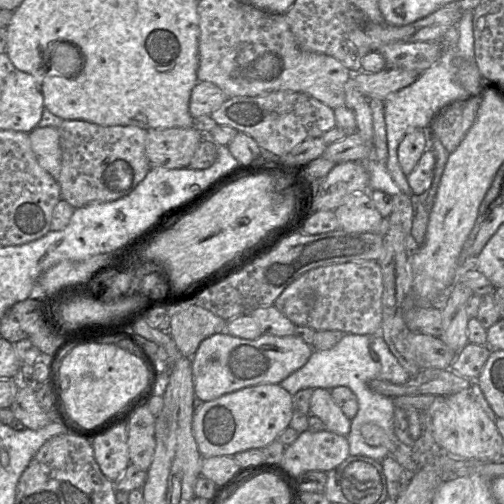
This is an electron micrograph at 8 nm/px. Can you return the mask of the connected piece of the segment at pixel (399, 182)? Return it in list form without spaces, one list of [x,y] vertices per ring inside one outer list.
[[[473,9],[464,10],[458,22],[459,41],[456,50],[443,50],[438,62],[419,75],[413,84],[389,94],[384,100],[388,149],[386,167],[396,185],[408,196],[411,196],[413,192],[398,161],[398,146],[408,132],[414,129],[425,129],[430,120],[444,107],[452,103],[453,100],[468,94],[453,79],[449,71],[449,62],[454,57],[475,60],[473,17]]]

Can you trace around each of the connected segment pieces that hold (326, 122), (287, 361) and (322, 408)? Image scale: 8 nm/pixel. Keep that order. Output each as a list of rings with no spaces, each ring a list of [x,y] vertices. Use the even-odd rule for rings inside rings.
[[[273,91],[254,97],[235,96],[226,101],[210,117],[218,125],[226,125],[252,137],[262,150],[281,157],[308,138],[321,137],[336,126],[334,110],[309,94]]]
[[[217,333],[204,339],[192,361],[194,393],[203,402],[259,384],[280,384],[293,372],[303,367],[313,353],[313,347],[297,336],[263,334],[248,340],[228,333]]]
[[[315,388],[310,401],[310,414],[321,419],[326,430],[341,436],[348,436],[351,420],[346,417],[333,400],[330,390]]]

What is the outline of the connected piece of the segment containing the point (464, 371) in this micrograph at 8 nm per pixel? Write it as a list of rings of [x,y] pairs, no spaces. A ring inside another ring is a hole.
[[[468,343],[456,356],[450,369],[455,373],[477,380],[482,372],[492,349],[488,345]]]

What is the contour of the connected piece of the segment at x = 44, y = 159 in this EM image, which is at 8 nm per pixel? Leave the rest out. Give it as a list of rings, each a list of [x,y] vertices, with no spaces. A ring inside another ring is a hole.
[[[36,127],[29,133],[29,138],[39,165],[58,182],[62,167],[58,128]]]

